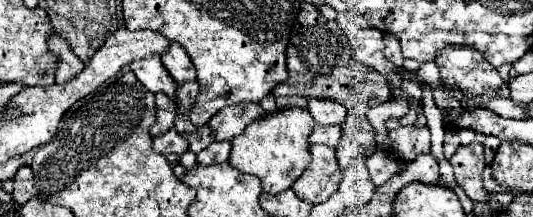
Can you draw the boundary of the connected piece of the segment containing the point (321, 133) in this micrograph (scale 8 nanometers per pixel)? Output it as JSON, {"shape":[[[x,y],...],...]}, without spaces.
{"shape":[[[336,124],[330,126],[316,126],[308,138],[310,144],[326,144],[326,146],[336,146],[340,142],[342,128],[336,128]]]}

